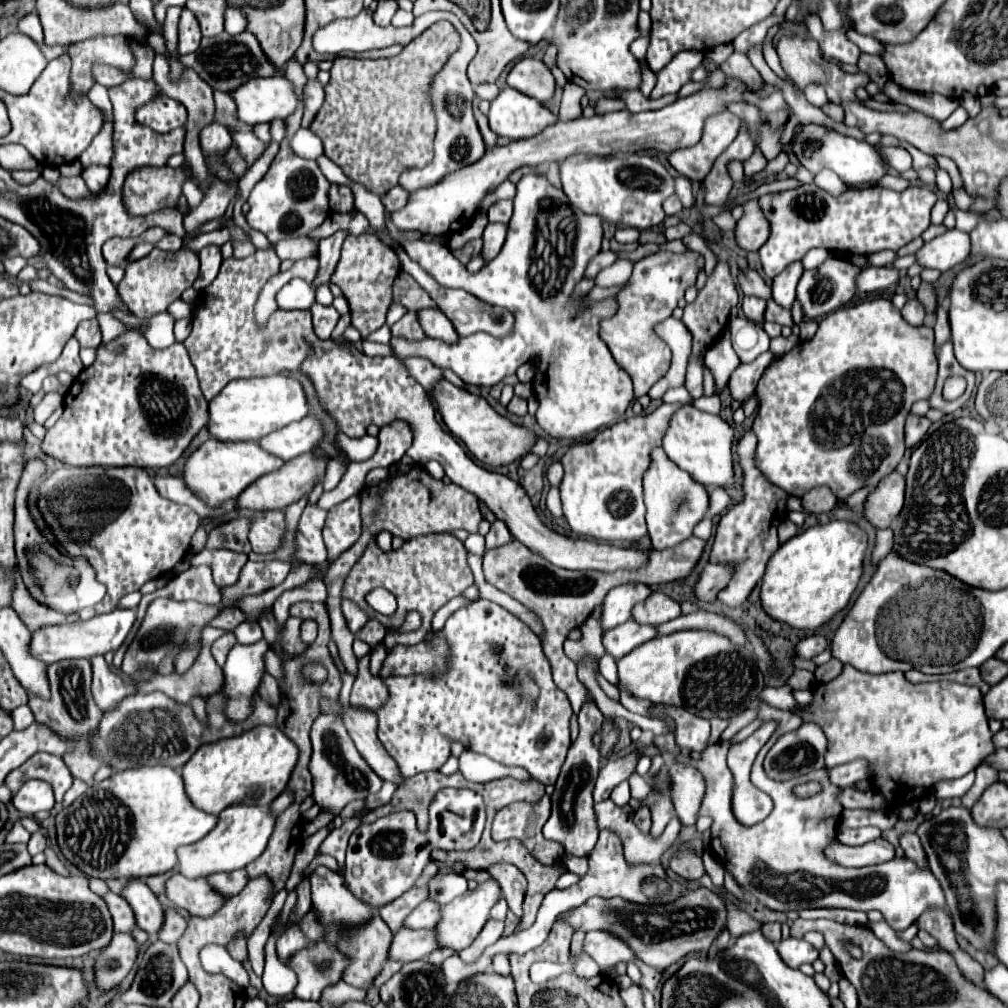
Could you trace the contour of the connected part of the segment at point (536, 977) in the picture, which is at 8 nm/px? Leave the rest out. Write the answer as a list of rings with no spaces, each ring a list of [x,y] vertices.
[[[538,961],[530,969],[530,977],[534,983],[544,985],[548,979],[558,977],[560,973],[572,973],[572,961],[560,965],[560,963],[548,963],[548,961]]]

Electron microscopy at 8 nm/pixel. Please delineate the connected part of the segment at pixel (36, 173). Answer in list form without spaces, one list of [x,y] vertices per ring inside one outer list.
[[[32,169],[32,171],[12,171],[10,175],[18,183],[22,183],[22,185],[30,185],[30,183],[34,183],[40,177],[40,169]]]

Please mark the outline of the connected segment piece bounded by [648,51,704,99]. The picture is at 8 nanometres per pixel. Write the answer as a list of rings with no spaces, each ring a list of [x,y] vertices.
[[[682,51],[678,53],[656,77],[658,83],[652,89],[648,99],[658,99],[668,93],[678,93],[680,87],[688,81],[692,81],[692,71],[702,63],[704,53],[700,51]]]

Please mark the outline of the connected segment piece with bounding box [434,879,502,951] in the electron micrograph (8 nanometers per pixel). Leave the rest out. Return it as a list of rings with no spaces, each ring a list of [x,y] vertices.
[[[490,879],[488,883],[478,885],[474,891],[466,891],[464,895],[460,895],[458,899],[454,899],[452,903],[442,905],[440,921],[438,921],[436,927],[434,927],[438,947],[448,947],[448,949],[452,949],[452,951],[462,951],[462,949],[466,949],[466,947],[476,939],[476,935],[482,931],[484,923],[486,923],[488,917],[490,917],[492,905],[494,905],[500,897],[502,897],[502,891],[500,891],[498,883],[496,883],[494,879]]]

